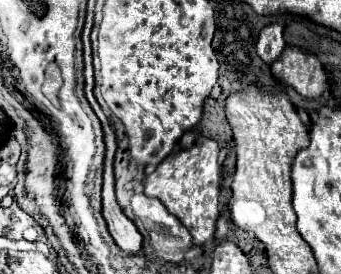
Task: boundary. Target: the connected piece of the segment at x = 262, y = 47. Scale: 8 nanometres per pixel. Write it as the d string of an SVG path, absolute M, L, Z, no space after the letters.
M271 23L267 25L261 33L259 33L259 41L257 41L257 53L265 63L275 61L281 51L285 47L285 39L283 39L283 27L279 23Z

